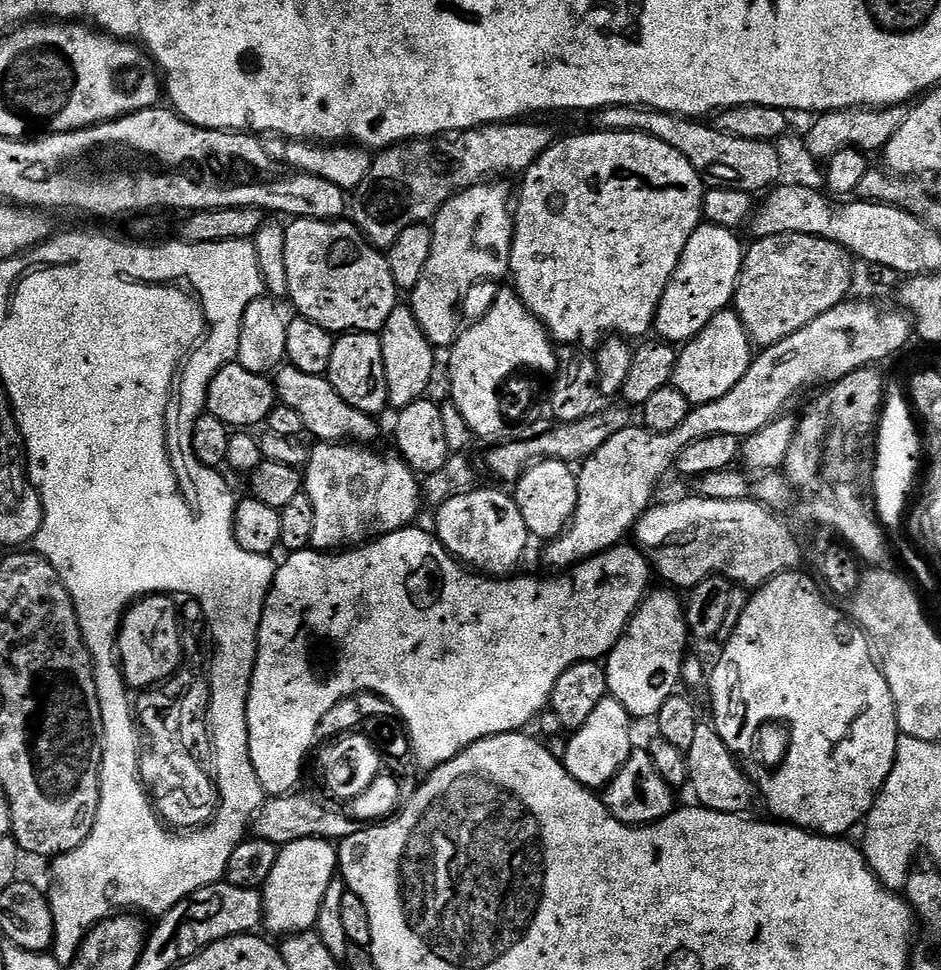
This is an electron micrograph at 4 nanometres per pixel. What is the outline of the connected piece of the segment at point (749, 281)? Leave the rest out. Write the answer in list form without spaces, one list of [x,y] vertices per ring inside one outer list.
[[[782,234],[781,236],[761,236],[748,244],[744,253],[744,265],[740,271],[740,281],[736,287],[734,310],[739,314],[757,349],[763,350],[782,342],[782,338],[790,338],[790,334],[798,334],[802,326],[814,322],[826,310],[844,303],[849,299],[852,288],[851,255],[833,240],[824,240],[821,236],[806,234]]]

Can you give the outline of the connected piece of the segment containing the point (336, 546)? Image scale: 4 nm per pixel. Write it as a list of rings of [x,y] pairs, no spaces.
[[[345,442],[317,443],[303,469],[302,491],[314,506],[311,547],[317,552],[359,548],[373,540],[409,527],[422,507],[422,484],[417,473],[399,455],[383,456],[371,447]]]

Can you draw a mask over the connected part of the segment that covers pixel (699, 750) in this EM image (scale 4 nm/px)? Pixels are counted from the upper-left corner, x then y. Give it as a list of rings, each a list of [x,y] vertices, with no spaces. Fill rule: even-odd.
[[[701,722],[686,753],[688,758],[688,784],[697,796],[703,807],[715,812],[725,812],[731,816],[747,813],[748,807],[754,800],[754,784],[747,772],[744,771],[741,761],[722,742],[715,727],[711,723]]]

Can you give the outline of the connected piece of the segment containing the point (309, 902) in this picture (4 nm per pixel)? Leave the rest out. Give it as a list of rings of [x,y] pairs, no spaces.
[[[306,838],[283,845],[278,862],[274,862],[274,870],[270,870],[270,878],[262,889],[263,927],[277,932],[280,938],[315,929],[318,910],[322,906],[322,894],[326,894],[330,882],[337,876],[338,848],[333,841]]]

